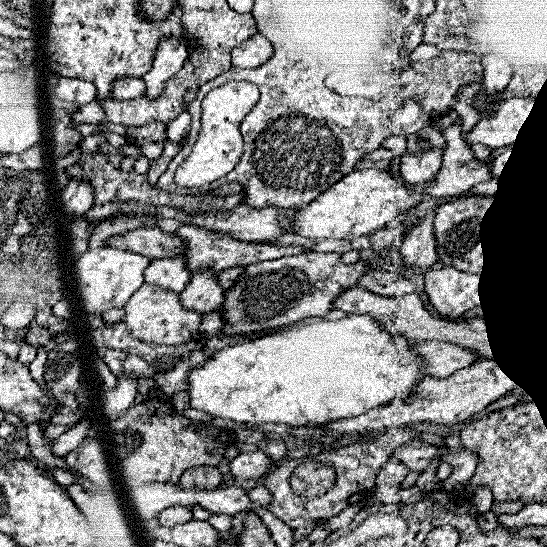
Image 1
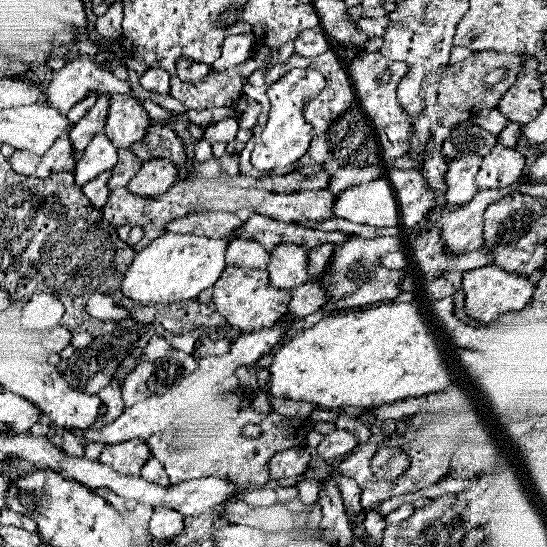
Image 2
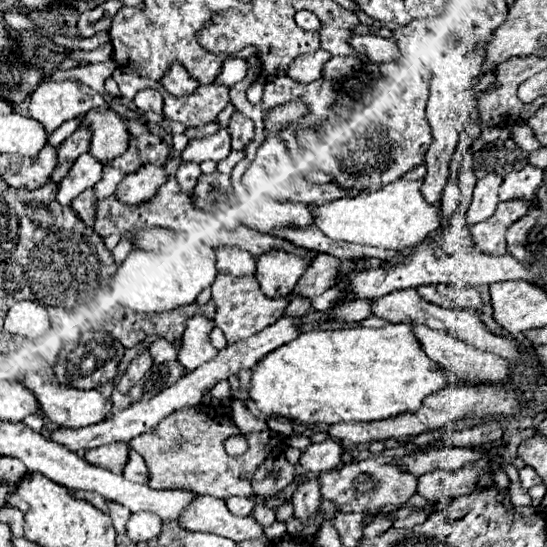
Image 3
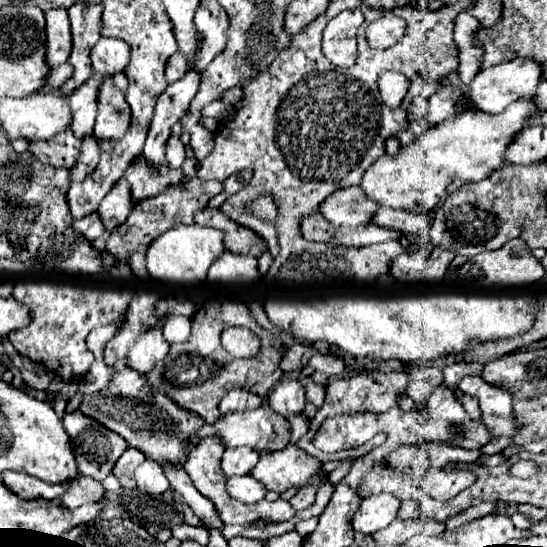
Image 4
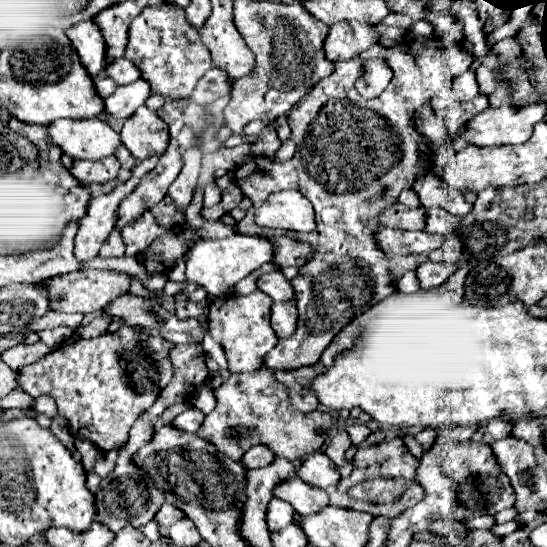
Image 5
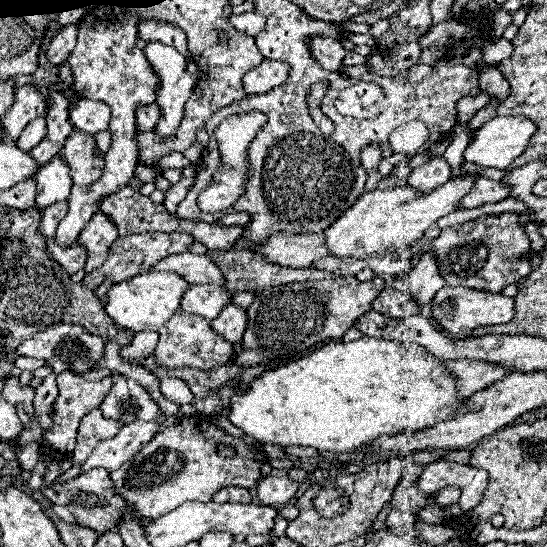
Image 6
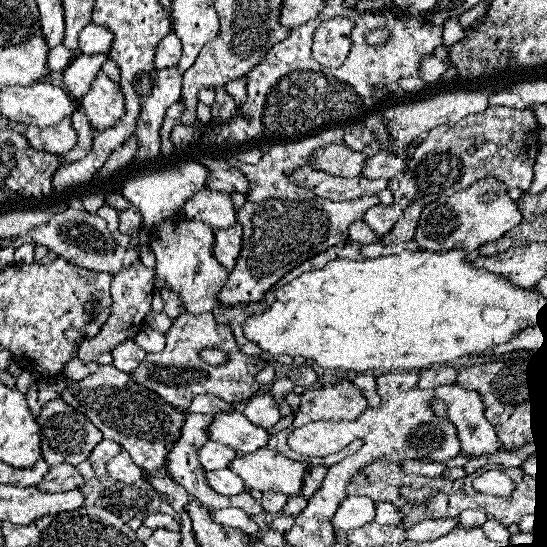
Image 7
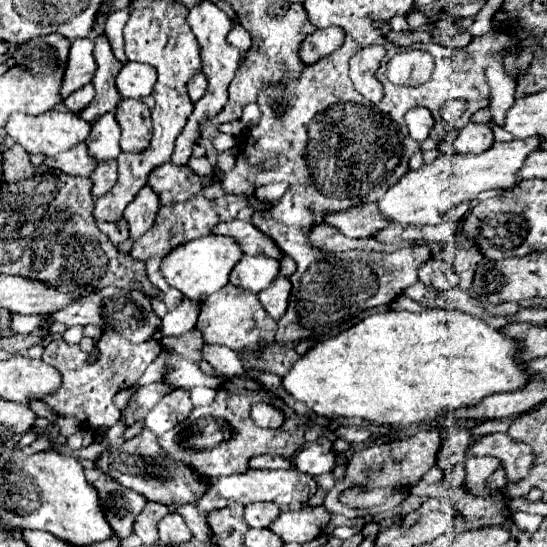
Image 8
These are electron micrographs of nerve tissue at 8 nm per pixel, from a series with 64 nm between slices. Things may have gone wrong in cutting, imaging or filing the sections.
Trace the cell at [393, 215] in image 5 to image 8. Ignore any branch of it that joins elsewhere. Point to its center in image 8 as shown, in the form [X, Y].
[361, 222]

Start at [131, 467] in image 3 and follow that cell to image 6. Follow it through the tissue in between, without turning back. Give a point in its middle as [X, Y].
[132, 535]

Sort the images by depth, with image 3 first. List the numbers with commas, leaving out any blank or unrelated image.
3, 2, 1, 6, 8, 4, 7, 5

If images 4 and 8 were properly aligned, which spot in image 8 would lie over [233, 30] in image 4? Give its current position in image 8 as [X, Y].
[258, 55]

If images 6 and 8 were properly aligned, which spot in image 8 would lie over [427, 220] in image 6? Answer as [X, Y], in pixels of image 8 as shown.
[473, 191]

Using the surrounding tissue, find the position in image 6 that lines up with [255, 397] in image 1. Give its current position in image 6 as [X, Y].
[279, 419]

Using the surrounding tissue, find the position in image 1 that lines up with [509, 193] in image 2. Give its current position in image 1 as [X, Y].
[463, 198]

